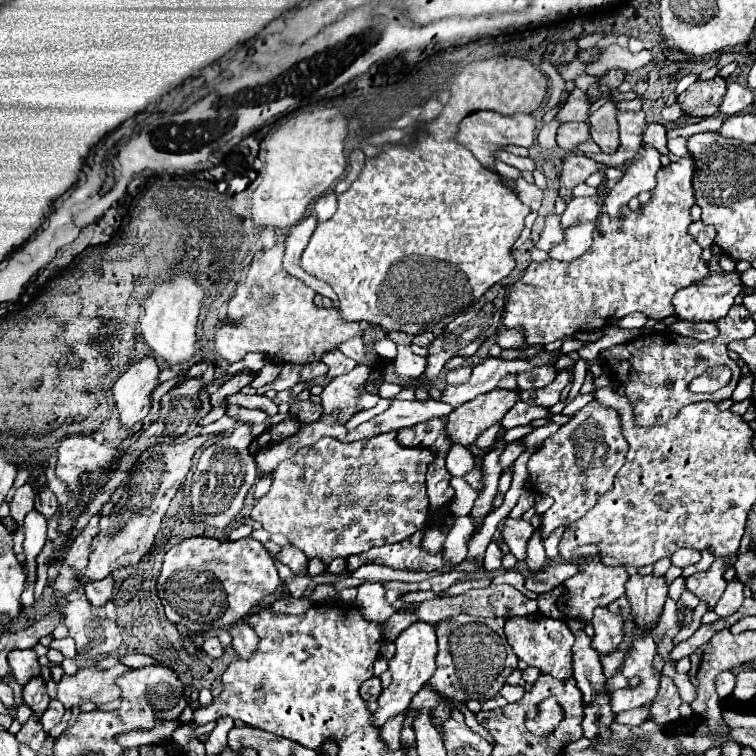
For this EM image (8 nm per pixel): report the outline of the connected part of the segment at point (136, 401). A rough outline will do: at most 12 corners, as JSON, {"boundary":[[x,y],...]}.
{"boundary":[[152,356],[130,364],[112,394],[124,426],[152,408],[158,364]]}

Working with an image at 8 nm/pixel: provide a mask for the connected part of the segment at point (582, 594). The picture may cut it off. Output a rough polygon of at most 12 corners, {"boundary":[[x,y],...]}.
{"boundary":[[578,548],[578,576],[560,608],[588,622],[594,608],[624,596],[624,566],[604,566],[598,548]]}

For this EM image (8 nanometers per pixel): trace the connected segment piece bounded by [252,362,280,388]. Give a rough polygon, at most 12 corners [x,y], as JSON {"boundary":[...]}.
{"boundary":[[278,362],[268,364],[256,374],[252,386],[270,384],[280,374]]}

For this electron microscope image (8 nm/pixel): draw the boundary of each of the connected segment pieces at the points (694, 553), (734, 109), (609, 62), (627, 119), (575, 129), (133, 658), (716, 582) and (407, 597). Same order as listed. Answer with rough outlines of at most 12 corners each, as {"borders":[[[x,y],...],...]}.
{"borders":[[[692,548],[676,550],[670,556],[674,566],[686,568],[700,562]],[[730,84],[720,104],[724,116],[740,114],[754,102],[752,90]],[[608,46],[586,74],[600,78],[610,68],[638,70],[652,52],[632,54],[628,48]],[[620,110],[620,148],[592,160],[622,166],[642,146],[646,128],[642,110]],[[566,122],[556,142],[564,152],[578,152],[590,138],[586,122]],[[146,654],[120,656],[120,664],[128,668],[144,668],[156,664]],[[716,560],[708,572],[692,574],[686,590],[714,610],[726,580],[728,566]],[[432,590],[408,592],[399,600],[407,603],[420,603],[440,594]]]}

